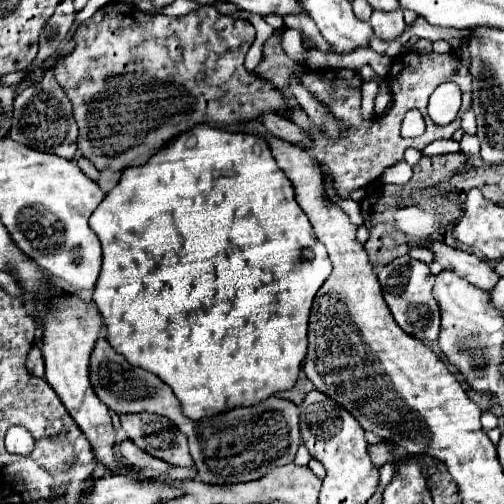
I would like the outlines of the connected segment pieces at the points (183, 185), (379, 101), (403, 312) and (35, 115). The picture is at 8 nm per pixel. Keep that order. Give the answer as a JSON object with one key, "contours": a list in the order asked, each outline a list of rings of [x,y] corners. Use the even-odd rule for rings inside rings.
{"contours":[[[[194,125],[190,131],[170,139],[170,143],[154,153],[144,165],[126,167],[116,187],[106,193],[104,201],[90,215],[88,223],[98,235],[104,253],[102,271],[94,289],[94,303],[108,329],[108,341],[128,359],[130,365],[142,367],[168,383],[180,399],[184,415],[190,419],[202,419],[236,405],[254,405],[276,391],[292,389],[306,355],[306,327],[312,299],[322,283],[330,277],[332,263],[326,247],[314,237],[308,217],[296,203],[292,181],[284,175],[284,171],[280,171],[268,143],[260,135],[230,133],[210,125]]],[[[382,83],[382,85],[380,85],[380,93],[378,93],[378,97],[376,97],[376,115],[382,115],[382,113],[386,111],[390,99],[392,99],[390,89],[388,89],[386,83]]],[[[408,255],[394,259],[392,263],[384,265],[378,273],[384,299],[396,319],[396,323],[412,337],[418,337],[422,341],[434,341],[440,333],[440,311],[438,303],[432,297],[432,285],[434,275],[430,273],[430,267],[424,261],[416,261]]],[[[46,71],[42,81],[30,83],[16,95],[12,117],[14,117],[12,131],[8,133],[10,139],[14,139],[26,147],[32,147],[36,151],[60,155],[64,159],[72,159],[76,155],[78,127],[72,117],[72,103],[68,101],[62,87],[56,83],[52,71]]]]}

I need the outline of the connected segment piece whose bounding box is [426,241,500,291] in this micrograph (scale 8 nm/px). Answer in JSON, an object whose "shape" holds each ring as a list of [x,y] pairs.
{"shape":[[[430,241],[426,245],[426,249],[434,253],[434,261],[438,261],[444,269],[450,269],[450,271],[458,273],[460,277],[468,279],[472,285],[476,285],[484,291],[490,291],[496,285],[496,281],[500,279],[498,273],[494,269],[490,269],[486,265],[486,261],[482,261],[476,255],[470,255],[470,253],[454,249],[454,247],[448,247],[440,241]]]}

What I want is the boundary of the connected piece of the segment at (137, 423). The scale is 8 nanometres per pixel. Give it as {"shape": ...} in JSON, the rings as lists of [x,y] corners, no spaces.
{"shape":[[[154,413],[120,415],[120,429],[140,449],[158,459],[164,459],[170,465],[180,467],[194,465],[188,453],[186,437],[180,435],[180,431],[166,417]]]}

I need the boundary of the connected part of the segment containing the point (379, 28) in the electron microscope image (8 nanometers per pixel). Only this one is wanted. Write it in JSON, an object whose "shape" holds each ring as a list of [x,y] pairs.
{"shape":[[[398,9],[394,13],[374,11],[372,13],[372,29],[374,29],[374,35],[380,37],[382,41],[400,39],[404,35],[404,29],[406,29],[406,21],[402,17],[402,9]]]}

